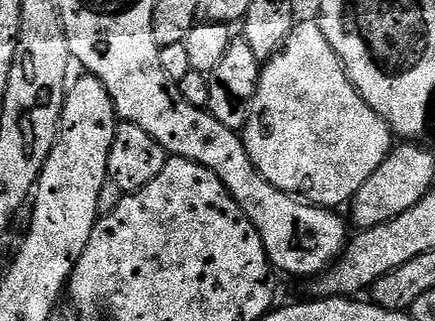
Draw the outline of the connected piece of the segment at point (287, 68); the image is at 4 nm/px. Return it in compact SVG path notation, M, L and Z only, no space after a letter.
M315 19L297 23L286 42L261 67L258 94L250 110L242 139L254 166L278 190L322 208L339 209L358 194L362 182L382 166L394 147L394 133L377 112L360 97L350 82L334 46L326 42Z

